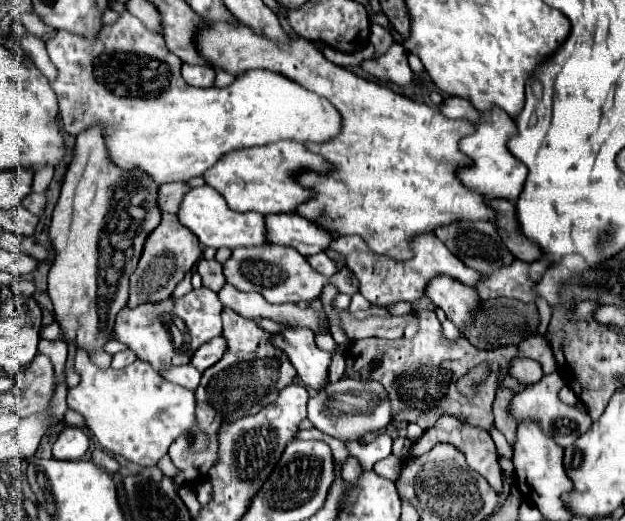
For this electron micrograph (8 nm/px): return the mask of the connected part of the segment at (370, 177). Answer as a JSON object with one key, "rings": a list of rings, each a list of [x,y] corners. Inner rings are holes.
{"rings":[[[214,23],[214,29],[210,29],[210,33],[202,33],[202,53],[210,57],[212,67],[236,75],[242,75],[242,71],[250,71],[250,67],[282,73],[304,85],[306,89],[318,93],[320,97],[326,97],[340,111],[344,121],[342,133],[334,141],[322,145],[306,145],[312,153],[318,153],[334,163],[334,169],[324,175],[300,175],[300,183],[316,195],[308,203],[300,205],[296,213],[314,221],[322,229],[334,231],[336,237],[360,235],[362,239],[366,239],[374,253],[394,259],[408,259],[412,257],[410,241],[422,233],[432,233],[436,227],[450,225],[454,221],[496,221],[496,211],[486,203],[486,199],[480,193],[464,187],[458,179],[458,169],[472,163],[472,159],[458,149],[458,141],[474,133],[472,123],[446,119],[438,109],[432,109],[422,101],[408,99],[388,87],[358,77],[352,71],[328,61],[314,43],[300,37],[294,37],[288,45],[278,45],[254,35],[242,23]]]}

